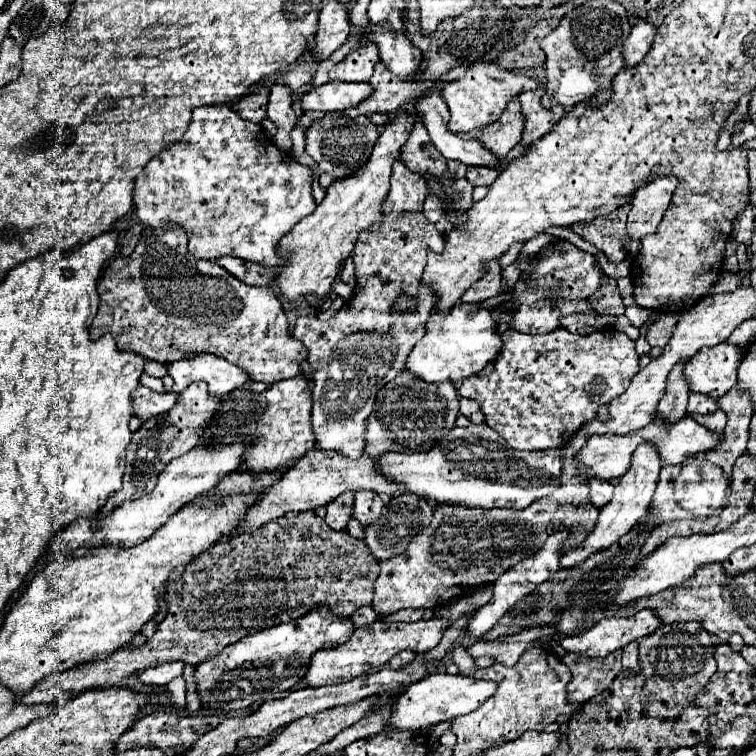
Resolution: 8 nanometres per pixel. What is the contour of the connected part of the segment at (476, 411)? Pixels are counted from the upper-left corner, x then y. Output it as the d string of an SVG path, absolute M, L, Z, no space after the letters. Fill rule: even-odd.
M461 398L461 414L467 416L471 422L483 422L483 418L485 418L479 404L475 400L467 400L467 398Z

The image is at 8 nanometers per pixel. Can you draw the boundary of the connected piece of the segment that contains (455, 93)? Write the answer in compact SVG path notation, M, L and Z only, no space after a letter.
M473 64L467 68L467 72L463 74L463 78L455 80L455 82L447 82L443 88L443 100L449 106L451 112L451 120L447 124L447 128L453 134L461 134L461 132L471 132L475 128L483 128L491 122L495 122L507 108L507 104L519 96L525 90L535 90L539 84L529 78L523 76L519 72L507 72L507 70L499 70L497 64Z

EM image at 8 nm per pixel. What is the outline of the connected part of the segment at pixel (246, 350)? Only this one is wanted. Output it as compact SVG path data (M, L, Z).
M173 226L169 230L145 230L147 234L141 234L139 244L127 258L127 266L115 266L113 262L113 272L109 264L99 278L97 292L101 302L89 330L93 340L99 340L103 334L113 334L121 350L131 350L161 364L171 364L175 360L189 358L191 354L223 356L231 364L243 368L251 380L265 384L275 384L301 374L299 364L307 358L307 348L291 336L287 316L271 286L247 286L215 262L195 260L187 252L187 234L183 228Z

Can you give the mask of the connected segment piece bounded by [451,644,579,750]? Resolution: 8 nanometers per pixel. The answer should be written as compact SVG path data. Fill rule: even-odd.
M455 644L453 662L461 668L461 674L493 680L499 686L495 696L491 696L481 708L453 720L451 730L453 734L457 734L455 750L473 748L473 744L475 748L483 748L485 742L487 742L487 748L491 748L491 740L515 740L527 730L541 732L547 724L555 722L557 716L571 716L575 710L579 710L579 704L567 702L567 684L571 680L569 668L543 646L529 648L521 656L519 664L511 668L499 662L489 668L477 668L471 656L467 656L467 650L461 644ZM471 734L475 734L477 738L473 740Z

